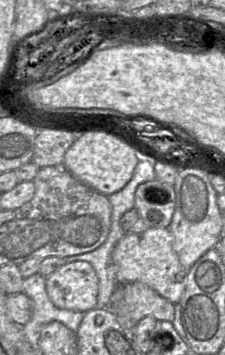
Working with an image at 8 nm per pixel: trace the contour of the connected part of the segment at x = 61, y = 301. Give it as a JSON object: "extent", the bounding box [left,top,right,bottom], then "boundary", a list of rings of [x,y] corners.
{"extent":[46,262,98,312],"boundary":[[[88,262],[66,263],[46,277],[46,292],[60,309],[87,312],[97,307],[98,277]]]}

